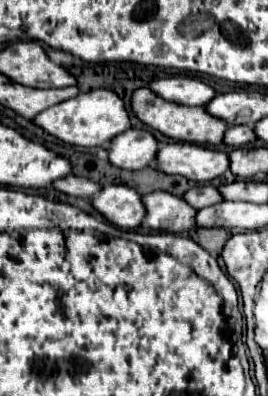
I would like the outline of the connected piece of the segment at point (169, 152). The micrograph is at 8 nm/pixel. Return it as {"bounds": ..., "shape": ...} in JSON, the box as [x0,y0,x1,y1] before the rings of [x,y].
{"bounds":[157,142,229,182],"shape":[[[171,142],[159,148],[157,170],[179,174],[193,182],[211,182],[229,170],[229,156],[223,150],[213,150],[197,144]]]}

